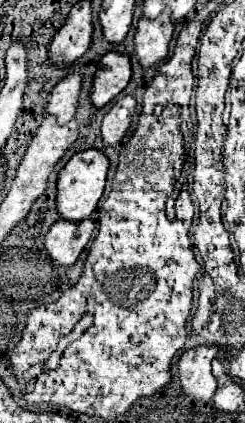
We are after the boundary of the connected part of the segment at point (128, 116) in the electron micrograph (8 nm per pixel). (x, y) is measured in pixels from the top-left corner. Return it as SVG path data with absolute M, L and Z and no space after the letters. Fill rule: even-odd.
M124 95L118 99L118 103L104 115L102 121L104 145L114 145L128 135L134 111L136 111L136 99L132 95Z

